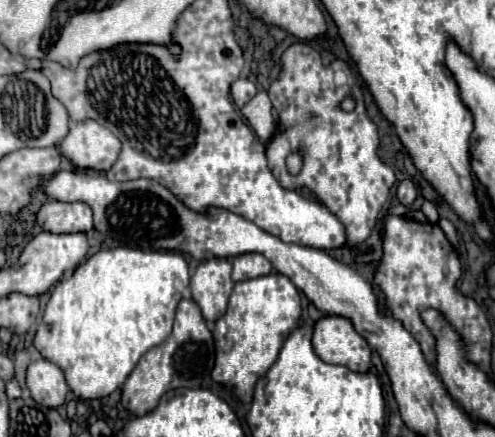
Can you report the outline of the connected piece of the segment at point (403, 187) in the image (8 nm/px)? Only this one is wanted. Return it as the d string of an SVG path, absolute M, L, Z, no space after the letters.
M406 179L406 181L402 181L398 185L398 201L400 203L408 205L408 203L412 203L416 199L416 195L418 195L418 189L416 189L416 185L410 179Z

